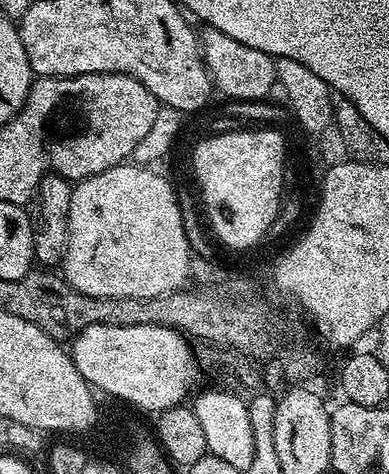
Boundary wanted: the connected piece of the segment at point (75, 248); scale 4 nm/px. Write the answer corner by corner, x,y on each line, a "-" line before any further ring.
135,163
115,165
98,175
90,175
85,181
75,182
70,195
70,211
68,212
68,245
64,249
62,262
62,276
72,288
79,293
91,297
125,297
126,299
150,299
161,297
163,293
175,293
182,289
183,283
188,279
188,268
185,262
184,240
187,233
183,225
183,212
177,201
177,190
160,173
155,173
155,168
145,167

